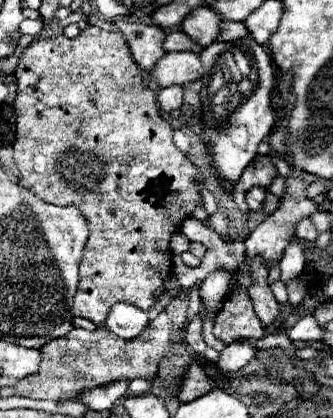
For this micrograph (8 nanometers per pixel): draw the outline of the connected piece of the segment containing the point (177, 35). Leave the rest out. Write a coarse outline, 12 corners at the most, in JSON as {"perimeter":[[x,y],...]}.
{"perimeter":[[183,31],[167,35],[163,49],[201,53],[201,45]]}

